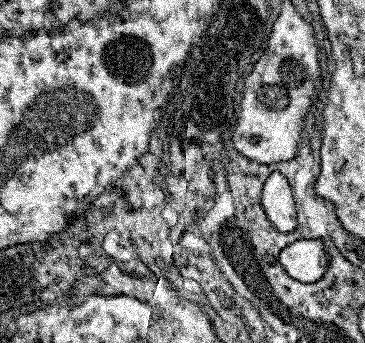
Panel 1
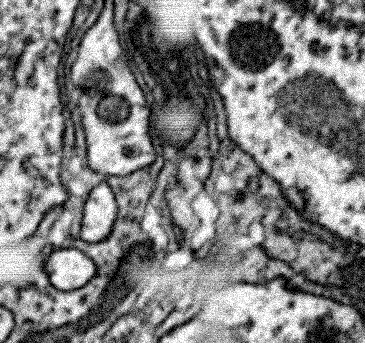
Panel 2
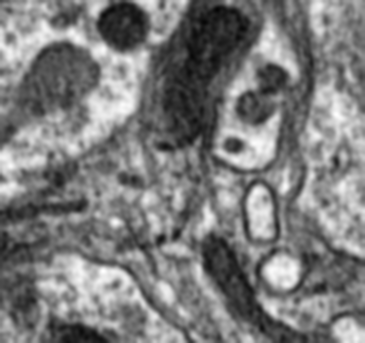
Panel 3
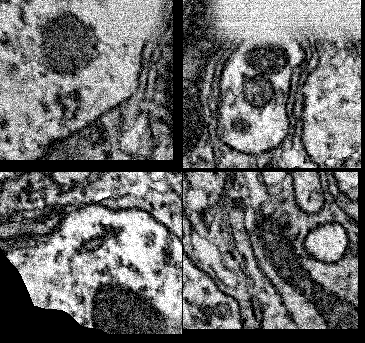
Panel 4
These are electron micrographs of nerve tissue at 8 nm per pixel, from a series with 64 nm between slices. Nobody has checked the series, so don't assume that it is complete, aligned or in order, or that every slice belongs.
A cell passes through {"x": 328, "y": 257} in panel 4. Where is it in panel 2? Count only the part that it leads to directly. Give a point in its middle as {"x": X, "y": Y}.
{"x": 67, "y": 270}

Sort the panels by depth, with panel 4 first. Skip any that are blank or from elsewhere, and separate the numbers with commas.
4, 3, 2, 1

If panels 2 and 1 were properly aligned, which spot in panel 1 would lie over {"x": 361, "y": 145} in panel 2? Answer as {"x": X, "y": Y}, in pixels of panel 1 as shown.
{"x": 12, "y": 148}

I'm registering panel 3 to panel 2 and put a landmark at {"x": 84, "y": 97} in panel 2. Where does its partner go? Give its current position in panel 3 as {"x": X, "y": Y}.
{"x": 288, "y": 95}

